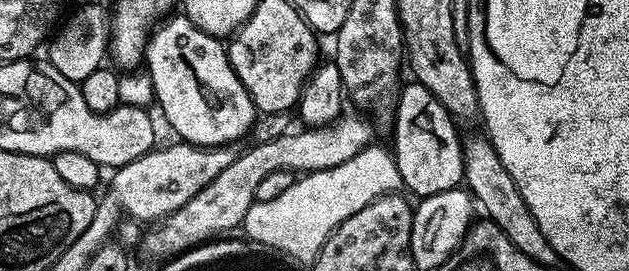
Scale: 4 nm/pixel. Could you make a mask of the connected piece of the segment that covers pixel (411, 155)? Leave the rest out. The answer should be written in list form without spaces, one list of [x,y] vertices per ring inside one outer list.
[[[414,80],[409,84],[410,86],[402,85],[396,95],[395,117],[391,127],[392,156],[397,162],[404,189],[410,195],[417,194],[421,198],[444,190],[456,190],[465,177],[461,155],[462,135],[457,135],[457,130],[453,127],[454,118],[427,87]]]

